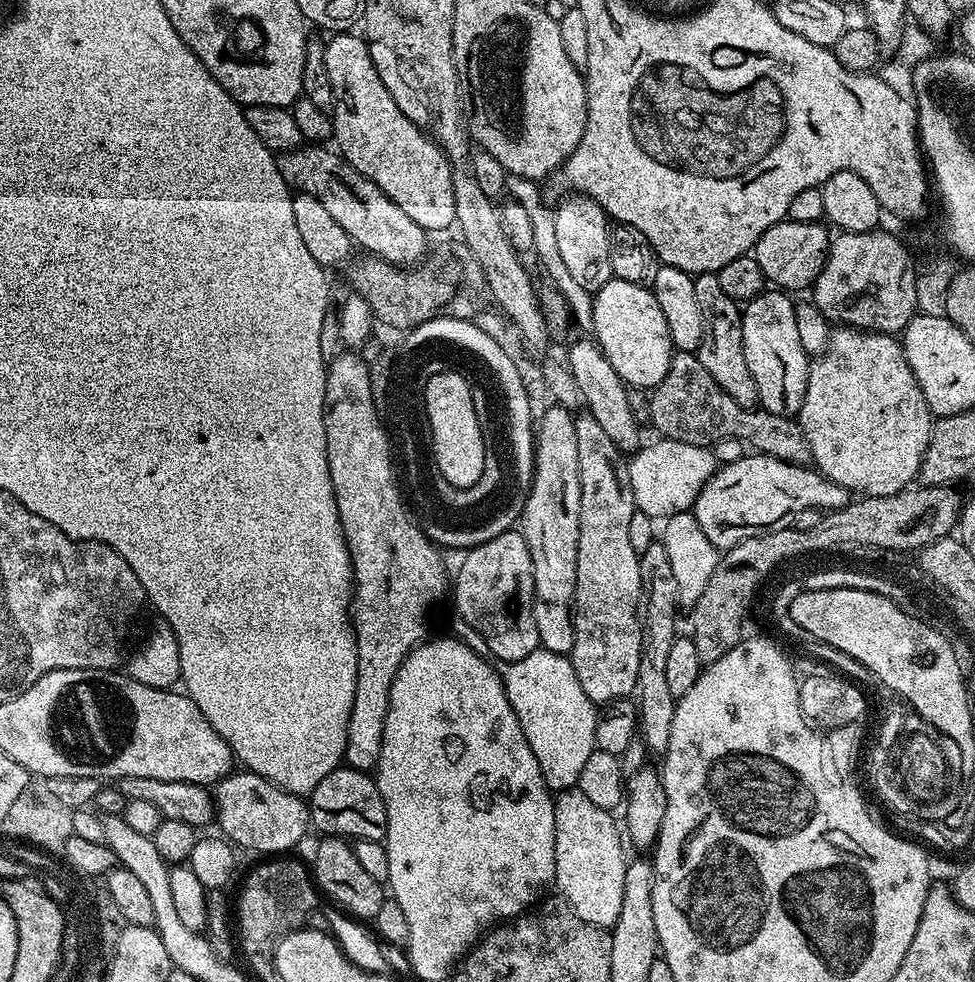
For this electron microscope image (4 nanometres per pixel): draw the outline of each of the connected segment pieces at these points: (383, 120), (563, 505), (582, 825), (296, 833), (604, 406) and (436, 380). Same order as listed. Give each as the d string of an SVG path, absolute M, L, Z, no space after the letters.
M336 34L331 37L332 41L324 44L326 74L332 87L330 115L335 147L347 164L354 166L358 174L370 178L370 182L374 182L374 186L378 186L378 190L382 190L382 194L386 194L390 202L395 202L413 222L418 222L425 233L433 234L448 227L451 229L456 223L452 163L418 125L410 122L410 118L398 110L398 102L390 98L390 90L386 90L382 78L378 78L378 70L374 70L367 43L359 35L352 35L356 34Z
M551 406L539 413L538 427L534 432L534 471L531 491L524 504L522 531L530 550L534 570L532 613L538 630L540 648L548 654L568 654L574 646L572 603L578 578L578 530L580 529L580 479L578 478L578 442L574 439L574 416L571 411Z
M578 786L560 792L553 804L555 806L555 887L560 888L559 893L580 918L599 928L611 929L622 907L623 883L626 880L626 870L629 866L629 861L624 860L625 841L622 839L621 829L620 832L616 829L616 824L612 821L613 813L607 808L594 806L594 802L591 802Z
M233 770L214 785L214 820L237 849L268 852L264 854L291 853L288 851L310 832L310 808L301 797L247 770Z
M580 338L568 352L566 365L572 371L574 381L580 391L580 399L586 410L602 425L602 431L610 437L610 442L618 446L625 454L632 454L641 447L640 428L636 425L636 416L632 413L632 402L628 398L630 389L622 378L618 378L618 370L610 366L606 354L592 338Z
M444 371L434 374L426 382L424 410L431 432L430 452L438 472L454 487L470 487L482 475L484 446L482 430L474 410L471 386L461 371Z

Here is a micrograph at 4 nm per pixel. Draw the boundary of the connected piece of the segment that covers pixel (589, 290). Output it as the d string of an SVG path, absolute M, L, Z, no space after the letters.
M569 195L565 204L555 205L555 233L559 253L571 277L587 294L595 294L606 282L613 280L610 266L610 217L589 196Z

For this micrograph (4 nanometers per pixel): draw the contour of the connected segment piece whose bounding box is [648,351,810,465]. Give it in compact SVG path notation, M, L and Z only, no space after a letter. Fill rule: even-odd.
M673 351L670 370L666 370L666 378L662 378L662 382L658 382L658 386L651 389L650 396L652 401L648 404L648 416L652 419L653 426L660 431L659 435L665 440L677 440L686 442L690 446L706 448L715 445L715 440L725 436L728 440L745 440L752 447L749 449L765 456L785 460L788 464L809 463L808 443L804 441L800 425L793 417L770 414L759 406L754 408L738 406L738 402L734 402L734 398L730 398L730 394L726 394L726 390L722 390L722 386L718 386L718 382L714 382L710 374L706 374L706 366L702 366L695 352Z

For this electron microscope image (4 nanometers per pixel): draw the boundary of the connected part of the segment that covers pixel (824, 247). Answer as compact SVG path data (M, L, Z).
M787 218L778 221L758 238L754 255L765 281L789 294L811 289L828 257L829 229L823 223L794 222Z

